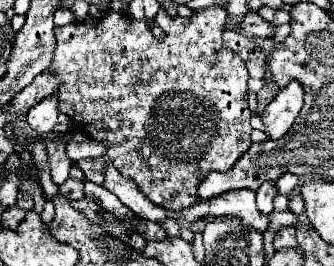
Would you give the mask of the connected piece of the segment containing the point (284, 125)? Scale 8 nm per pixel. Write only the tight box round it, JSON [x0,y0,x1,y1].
[260,81,302,139]

